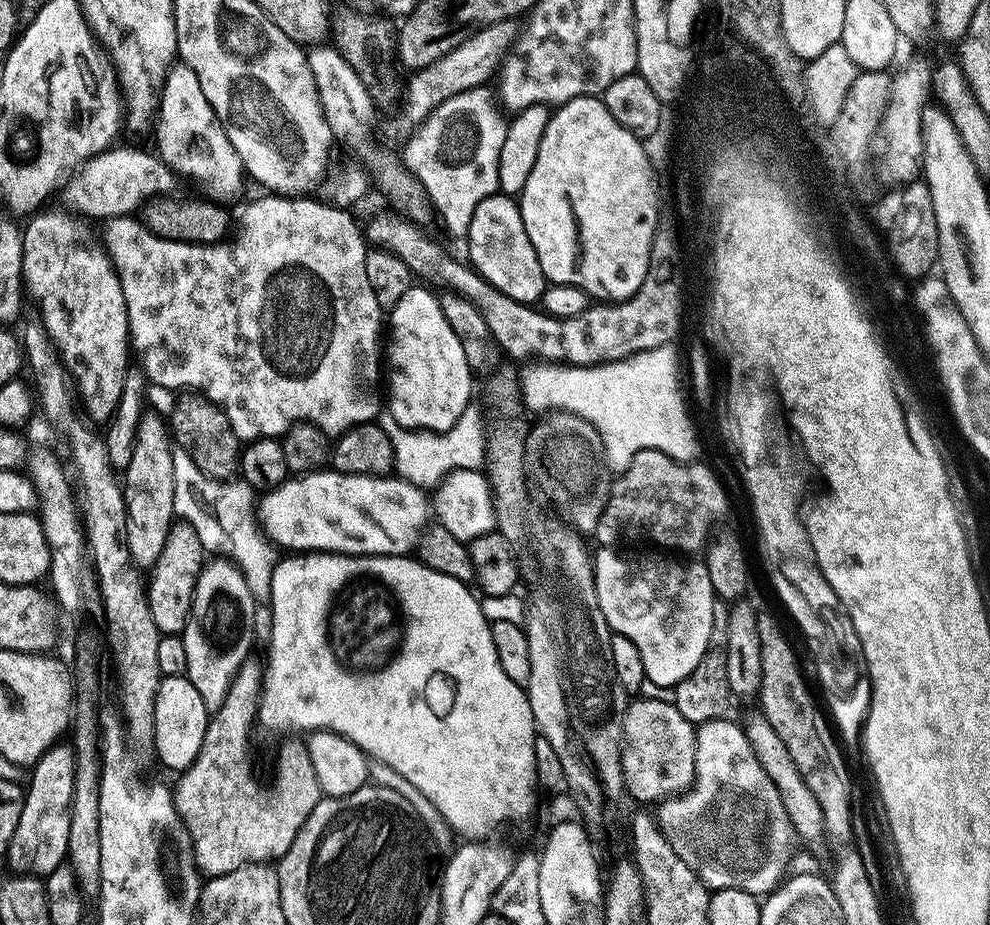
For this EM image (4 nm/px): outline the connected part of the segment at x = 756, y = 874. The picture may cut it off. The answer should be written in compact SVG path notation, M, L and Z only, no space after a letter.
M721 718L718 720L711 720L706 724L699 725L696 728L697 740L697 758L696 758L696 779L695 784L690 790L690 796L694 799L700 800L704 796L704 800L708 805L705 808L691 808L688 804L680 804L677 808L671 808L671 803L664 802L659 805L658 819L661 828L667 834L668 841L674 846L674 854L678 854L678 858L682 858L682 862L686 862L686 866L690 866L690 870L696 872L696 876L703 884L708 885L709 889L715 890L717 888L745 888L750 895L760 898L765 894L772 893L780 887L782 881L785 879L786 873L784 871L788 868L788 863L792 860L792 847L798 844L798 837L792 830L792 823L786 814L786 806L782 804L780 791L776 788L774 782L766 774L766 770L762 768L762 762L758 762L758 758L754 754L754 750L748 741L747 731L743 727L740 728L732 721L732 718Z

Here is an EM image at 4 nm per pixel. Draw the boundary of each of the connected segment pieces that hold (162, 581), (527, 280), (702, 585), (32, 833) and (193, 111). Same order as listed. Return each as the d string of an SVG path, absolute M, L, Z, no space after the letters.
M173 523L172 529L168 531L166 546L162 546L158 562L150 569L152 581L146 584L146 597L150 614L154 618L154 626L158 626L162 634L183 633L190 614L196 583L206 563L204 543L191 523Z
M497 194L478 202L470 218L466 243L471 267L483 280L490 282L490 286L514 298L519 304L532 306L543 297L546 281L542 274L542 262L538 262L534 242L530 242L530 234L526 234L519 203L513 197Z
M597 547L594 552L596 570L596 593L598 606L605 615L605 621L611 631L618 636L630 638L634 646L638 646L638 654L642 658L644 678L662 688L675 689L682 678L702 662L708 649L712 623L714 622L714 602L718 598L710 586L710 574L707 563L688 564L683 568L680 564L671 564L668 560L656 560L653 564L644 564L635 568L619 551L611 548Z
M57 742L47 748L39 760L31 765L32 781L28 790L23 793L24 805L22 814L18 818L18 830L14 830L14 838L8 847L7 863L12 863L11 871L16 874L35 874L37 877L46 878L65 863L70 842L70 818L72 817L72 795L76 781L76 753L71 743Z
M183 62L173 63L165 75L164 87L159 89L155 128L155 151L177 177L189 176L216 202L228 202L224 200L232 200L239 194L246 181L244 163L238 158L238 150L230 146L226 130L216 121L210 102L206 102L206 94L202 94L202 86L198 86L198 74Z

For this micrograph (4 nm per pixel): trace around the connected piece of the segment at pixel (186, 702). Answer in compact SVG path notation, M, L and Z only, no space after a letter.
M187 675L161 679L154 702L154 749L173 774L185 772L196 760L202 738L206 738L209 719L206 702L202 702L198 690L194 690L194 682L190 682Z

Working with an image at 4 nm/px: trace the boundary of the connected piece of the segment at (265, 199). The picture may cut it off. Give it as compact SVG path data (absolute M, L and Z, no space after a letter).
M279 194L260 195L264 196L250 201L241 210L240 220L238 216L240 234L236 241L234 238L231 242L174 242L155 236L139 219L132 216L113 216L103 225L102 243L120 275L120 285L126 298L130 344L135 355L136 352L140 355L139 367L143 368L145 376L155 387L157 384L160 388L184 388L180 390L191 390L217 404L226 414L234 434L241 442L280 438L288 427L301 422L318 426L329 438L336 438L341 432L349 432L360 424L373 423L382 412L382 388L381 385L380 388L376 385L382 380L382 309L378 306L378 298L374 298L374 290L370 290L370 278L366 278L366 258L370 248L361 225L359 228L355 218L348 213L351 211L343 207L333 206L319 199L306 200L310 198L293 198Z

